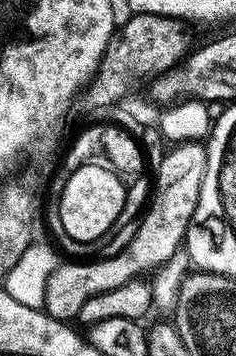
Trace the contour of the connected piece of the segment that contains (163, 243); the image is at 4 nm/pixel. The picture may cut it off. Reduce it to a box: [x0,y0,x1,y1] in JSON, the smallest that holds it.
[43,142,207,320]

